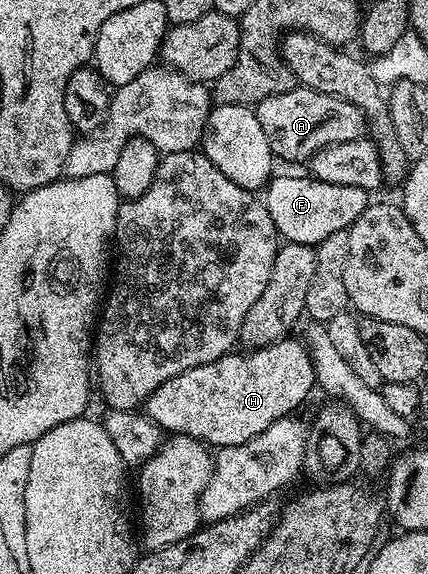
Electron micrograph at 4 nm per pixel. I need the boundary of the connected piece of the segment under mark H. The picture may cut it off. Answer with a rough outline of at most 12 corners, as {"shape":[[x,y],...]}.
{"shape":[[308,345],[233,350],[158,386],[146,414],[219,450],[317,387]]}

